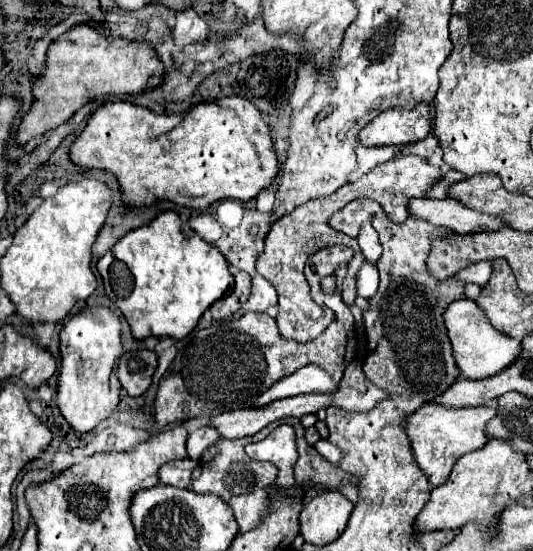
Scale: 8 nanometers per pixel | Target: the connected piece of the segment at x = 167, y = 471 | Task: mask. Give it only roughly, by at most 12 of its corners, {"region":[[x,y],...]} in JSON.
{"region":[[184,458],[160,468],[160,482],[188,488],[198,460]]}

